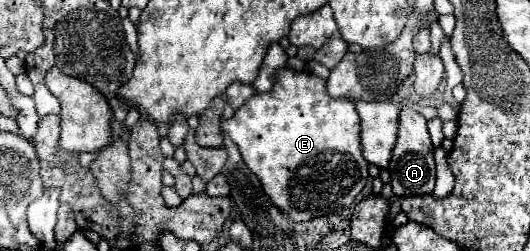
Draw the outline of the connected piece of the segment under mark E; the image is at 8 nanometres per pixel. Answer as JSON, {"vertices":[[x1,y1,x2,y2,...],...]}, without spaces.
{"vertices":[[279,69,271,91,257,93,249,105,243,105,223,123,231,141,239,147,245,165,257,175,271,203,293,221,311,221,337,213,355,203,369,175,367,161,359,145,359,115,351,99,335,99,327,93,325,81,307,71]]}

